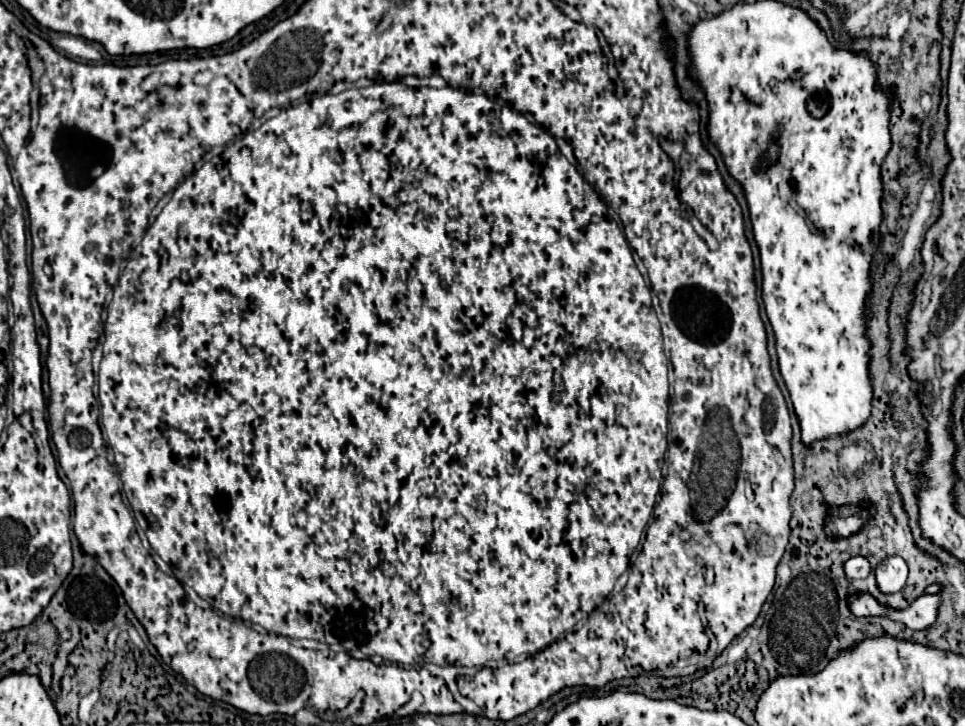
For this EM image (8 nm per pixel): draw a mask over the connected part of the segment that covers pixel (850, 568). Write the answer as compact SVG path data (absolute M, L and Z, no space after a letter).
M855 556L855 558L849 558L849 562L845 562L845 572L849 578L857 580L857 578L865 578L871 572L871 566L869 566L867 558Z

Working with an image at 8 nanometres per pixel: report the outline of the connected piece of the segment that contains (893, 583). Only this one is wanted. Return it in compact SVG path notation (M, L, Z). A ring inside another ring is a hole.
M887 556L881 564L875 566L873 572L875 572L877 588L883 594L895 594L907 582L907 564L899 556Z

